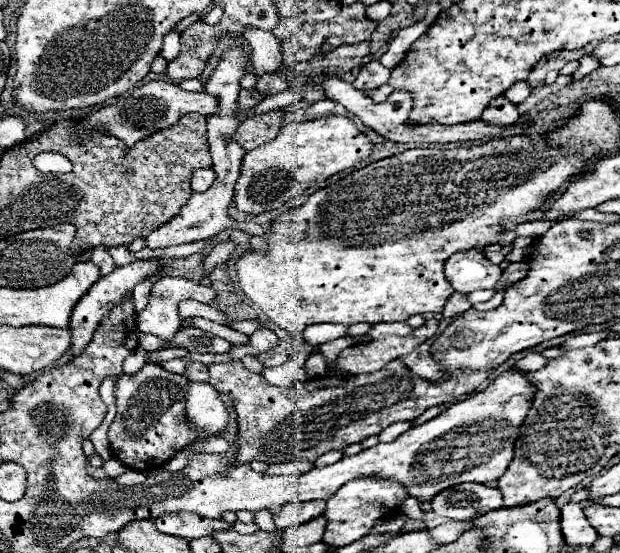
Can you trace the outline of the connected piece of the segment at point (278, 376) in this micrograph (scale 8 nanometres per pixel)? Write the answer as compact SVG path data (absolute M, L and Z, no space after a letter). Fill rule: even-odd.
M300 351L296 355L290 357L290 361L286 361L280 367L270 367L263 370L263 377L268 379L272 385L278 387L294 387L306 381L306 373L304 373L304 363L308 359L310 353Z

